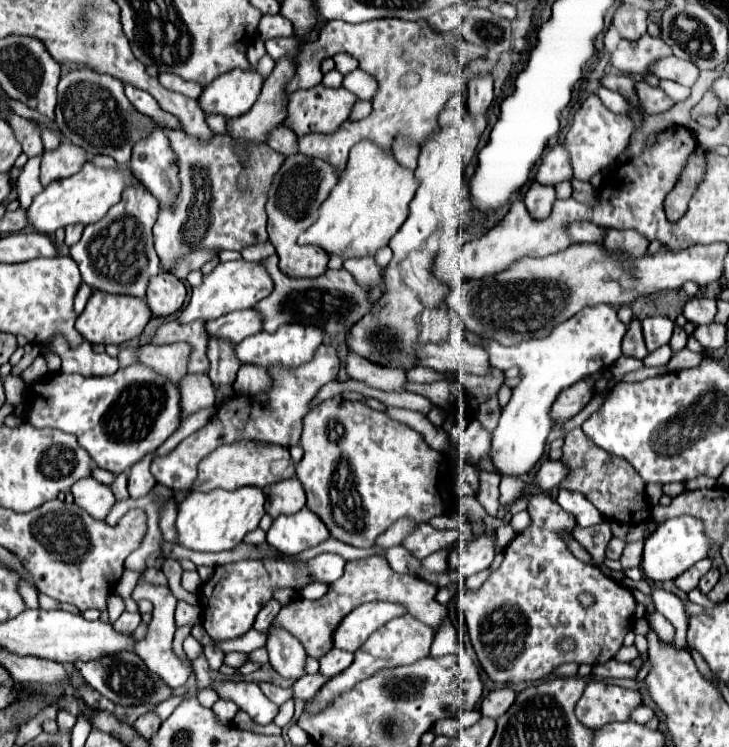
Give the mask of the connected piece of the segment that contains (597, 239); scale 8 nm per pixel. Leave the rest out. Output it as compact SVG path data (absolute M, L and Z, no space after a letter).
M585 221L569 225L569 235L575 243L601 243L601 241L605 241L605 229L593 225L593 223L585 223Z

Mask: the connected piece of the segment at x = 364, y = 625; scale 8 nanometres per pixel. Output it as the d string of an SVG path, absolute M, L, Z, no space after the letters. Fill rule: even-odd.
M389 601L363 603L339 623L339 627L333 633L333 647L355 653L371 633L375 633L387 621L403 613L405 609L401 605L389 603Z

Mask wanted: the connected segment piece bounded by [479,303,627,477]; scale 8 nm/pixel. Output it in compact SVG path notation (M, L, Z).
M593 305L571 319L559 323L551 335L541 339L529 339L515 345L501 345L495 339L481 339L481 347L487 349L493 367L509 369L519 367L519 383L513 387L511 401L501 413L499 425L493 433L491 459L503 475L527 473L543 455L545 441L555 425L551 419L551 407L557 395L569 385L609 369L621 357L621 341L627 327L619 321L617 311L611 305Z

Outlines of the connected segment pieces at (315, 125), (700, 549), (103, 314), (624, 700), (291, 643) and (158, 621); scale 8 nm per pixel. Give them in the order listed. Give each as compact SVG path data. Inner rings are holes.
M315 85L311 89L297 89L288 96L287 117L284 124L291 127L297 135L307 133L335 133L343 121L349 119L353 105L357 103L357 95L347 91L345 87L325 87Z
M681 515L675 519L667 519L663 525L659 525L647 539L645 539L645 551L643 551L643 571L653 581L667 581L681 575L685 569L695 565L697 561L705 559L709 553L711 541L703 529L703 521L691 515Z
M93 289L83 313L75 321L75 329L83 339L89 343L103 343L103 345L121 345L125 341L131 341L141 335L145 325L151 319L151 309L147 309L147 303L139 297L123 297L123 295L109 295L99 293Z
M591 681L575 705L575 715L585 727L597 729L613 721L627 721L637 705L641 705L637 691Z
M271 629L265 647L269 651L269 663L281 677L297 681L305 675L307 653L291 633L283 629Z
M139 581L135 591L133 591L133 599L149 599L153 603L153 621L149 623L149 631L145 635L145 639L141 639L135 647L135 653L145 661L145 665L157 673L169 687L173 689L179 689L185 685L185 679L189 677L191 673L191 667L181 663L173 651L171 651L171 643L173 643L173 633L175 633L175 619L173 619L173 613L175 613L175 605L177 605L177 599L175 595L171 593L169 587L155 587L155 585L149 585L149 583L143 583Z

